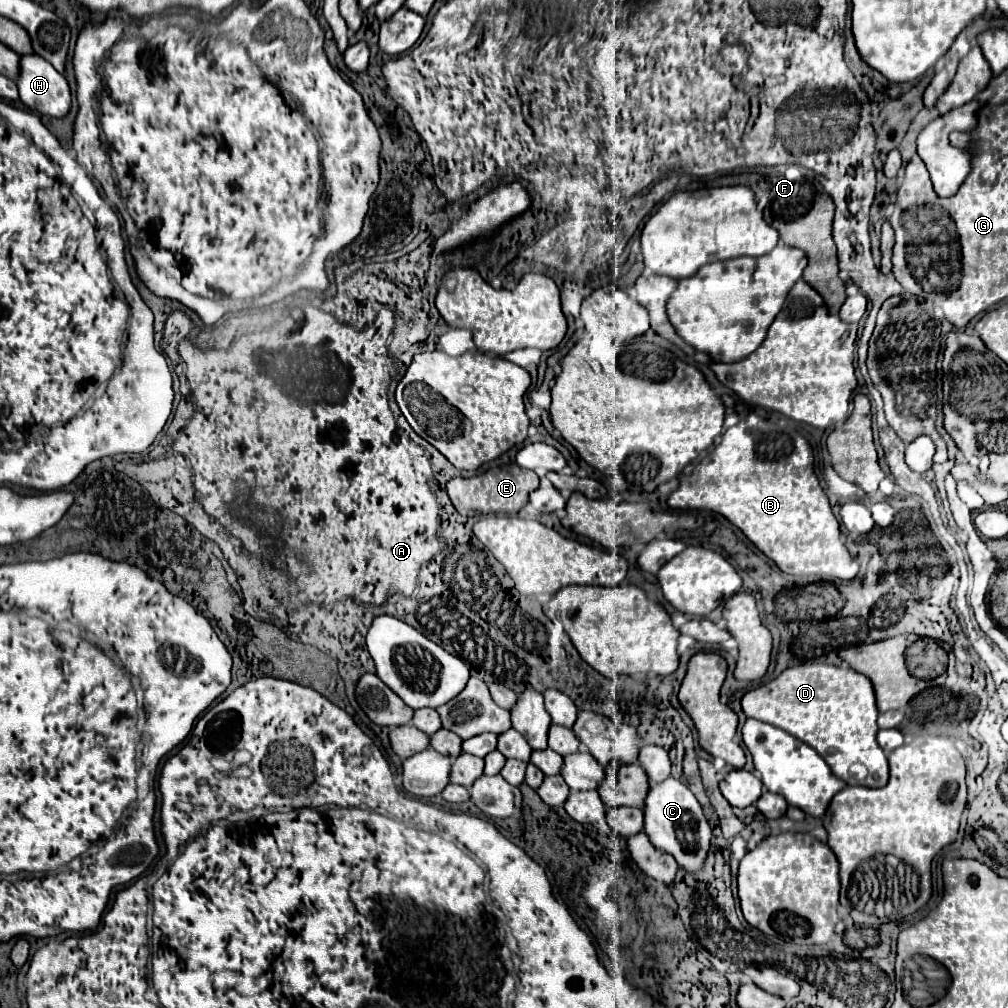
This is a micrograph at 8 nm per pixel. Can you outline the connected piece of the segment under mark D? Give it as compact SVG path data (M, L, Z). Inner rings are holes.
M805 661L803 665L789 667L777 679L747 691L741 699L741 707L747 717L771 723L813 747L831 767L831 773L835 773L835 777L847 785L887 785L887 757L875 741L879 731L879 713L873 685L865 675L853 671L847 662L835 666L819 661Z

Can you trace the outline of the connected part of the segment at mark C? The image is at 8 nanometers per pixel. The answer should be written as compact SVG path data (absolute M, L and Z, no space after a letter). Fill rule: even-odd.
M669 777L663 783L651 785L643 813L645 813L643 831L647 831L651 843L655 847L671 853L677 859L681 869L685 869L689 873L697 873L703 867L707 851L709 851L711 827L701 811L699 801L691 793L691 789L675 777Z

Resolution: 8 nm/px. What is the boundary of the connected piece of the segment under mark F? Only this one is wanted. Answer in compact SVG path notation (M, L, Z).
M785 163L785 165L763 165L753 169L739 169L739 173L729 175L731 183L745 183L757 191L757 201L763 201L763 217L765 221L777 229L781 241L789 247L803 249L809 257L809 265L803 273L803 279L825 299L831 315L837 315L841 305L845 303L845 283L839 279L837 269L837 249L831 237L833 213L835 205L823 191L821 183L817 181L817 173L799 165L799 163Z

